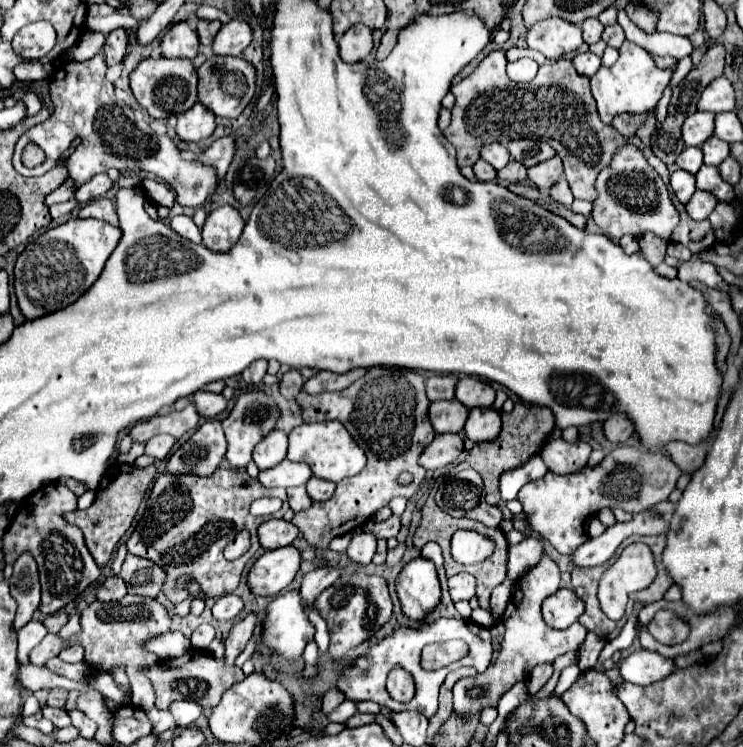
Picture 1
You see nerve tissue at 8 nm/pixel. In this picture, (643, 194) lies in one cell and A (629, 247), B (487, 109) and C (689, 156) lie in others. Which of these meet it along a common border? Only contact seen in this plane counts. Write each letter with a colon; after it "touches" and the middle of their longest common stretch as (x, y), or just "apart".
A: touches (628, 234)
B: touches (653, 168)
C: apart

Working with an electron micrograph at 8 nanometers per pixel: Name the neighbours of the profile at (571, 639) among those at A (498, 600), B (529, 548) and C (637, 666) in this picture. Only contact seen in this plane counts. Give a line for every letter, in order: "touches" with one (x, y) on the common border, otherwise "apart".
A: touches (507, 602)
B: touches (530, 567)
C: apart

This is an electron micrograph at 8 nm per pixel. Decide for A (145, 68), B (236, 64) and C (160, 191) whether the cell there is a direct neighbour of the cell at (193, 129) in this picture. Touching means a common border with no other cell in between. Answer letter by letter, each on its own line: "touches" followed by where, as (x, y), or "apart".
A: touches (187, 109)
B: touches (209, 109)
C: apart

